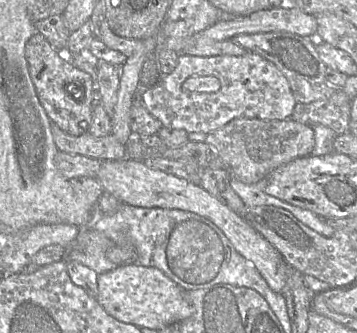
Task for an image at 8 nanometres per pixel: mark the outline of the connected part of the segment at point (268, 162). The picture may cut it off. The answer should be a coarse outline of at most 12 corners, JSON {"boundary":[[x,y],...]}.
{"boundary":[[237,118],[208,133],[231,178],[311,155],[312,126]]}

